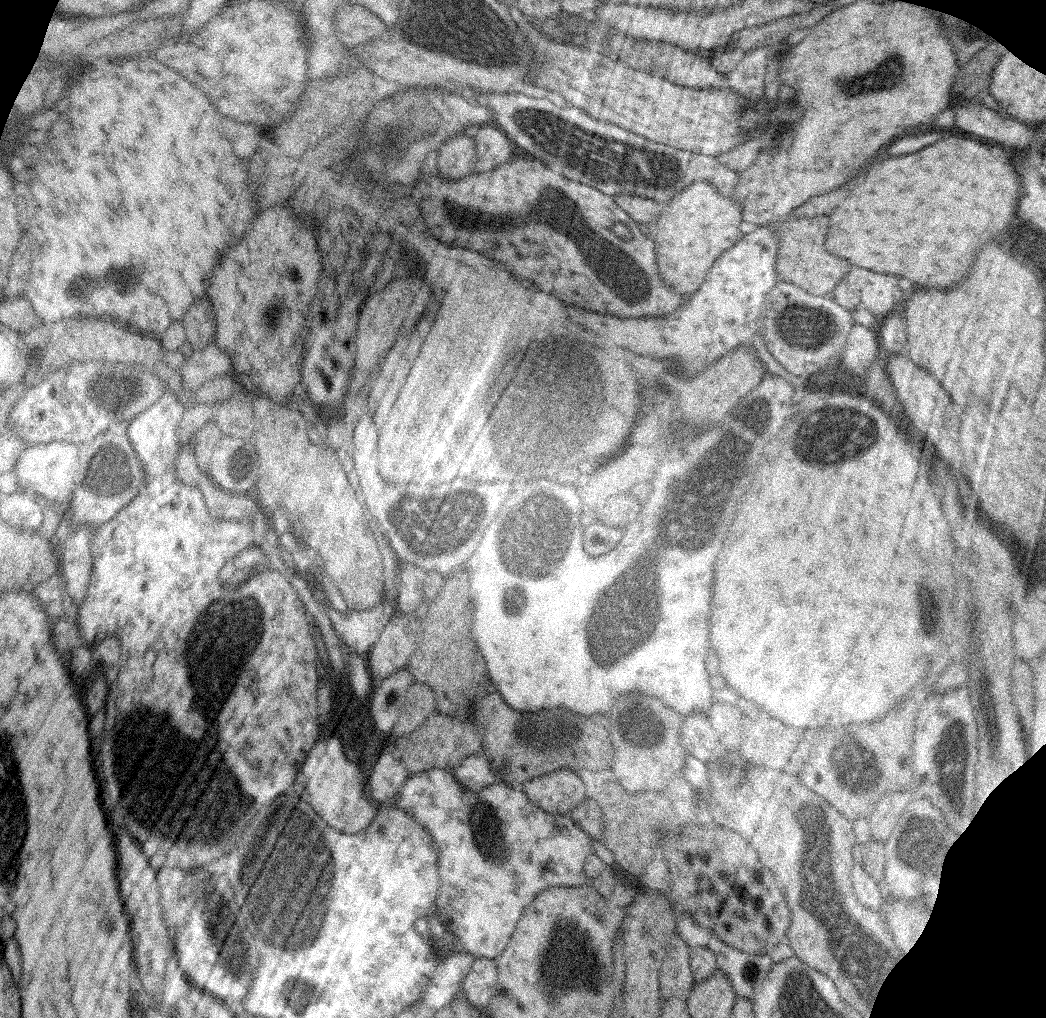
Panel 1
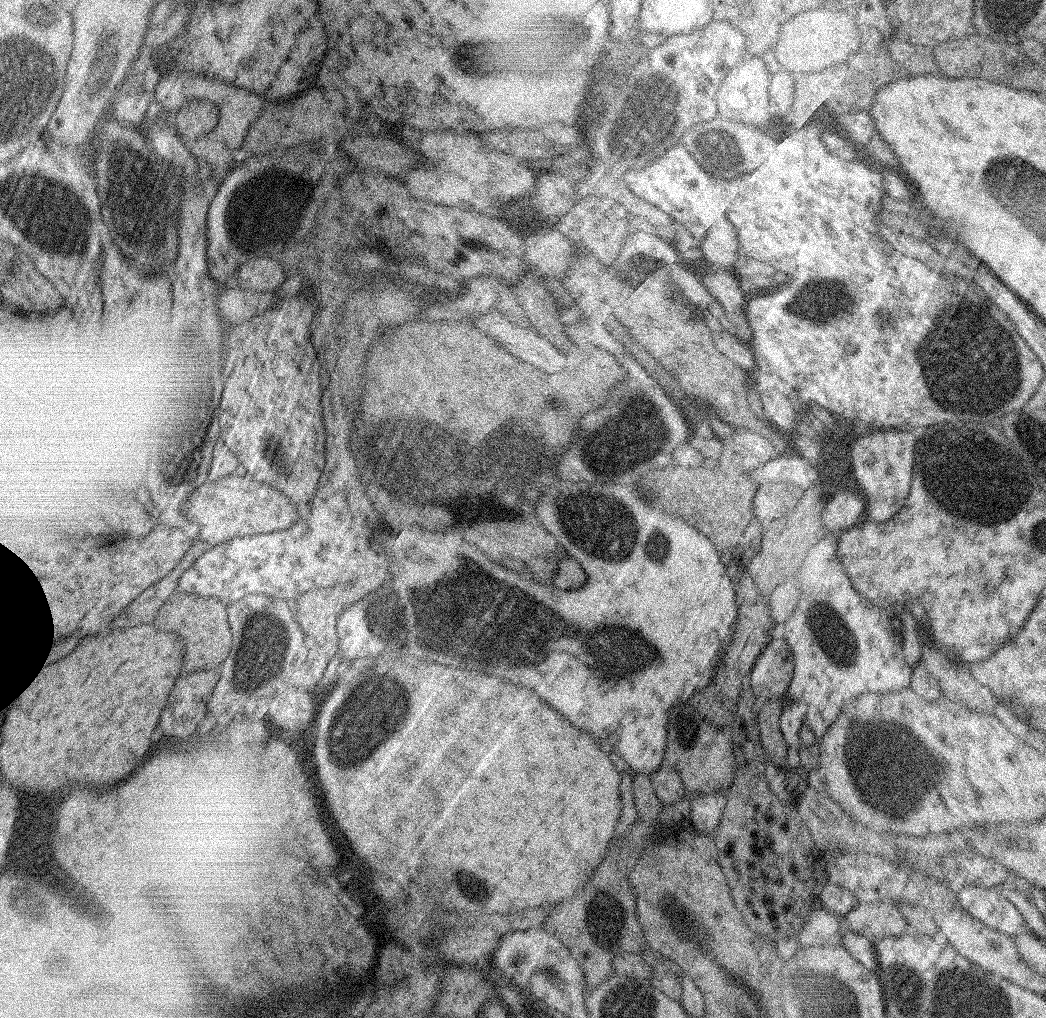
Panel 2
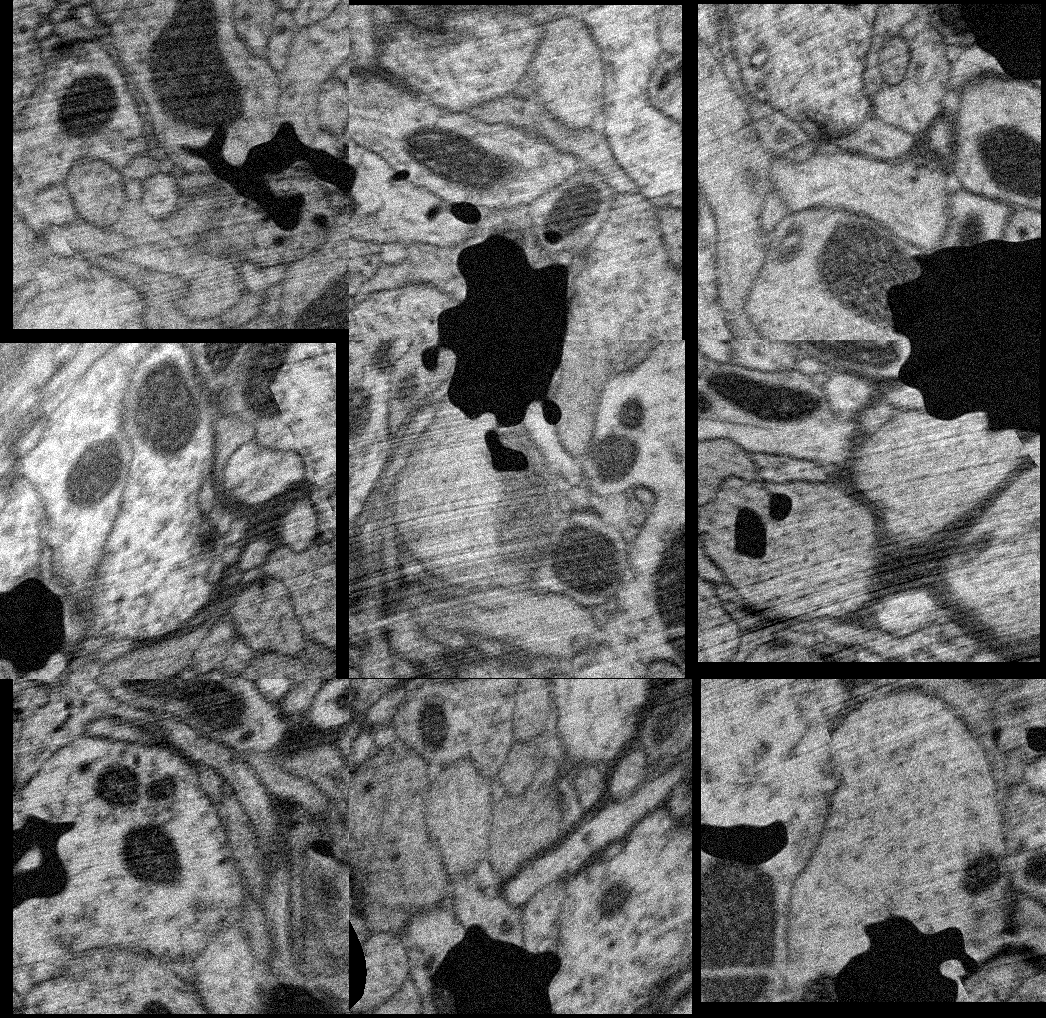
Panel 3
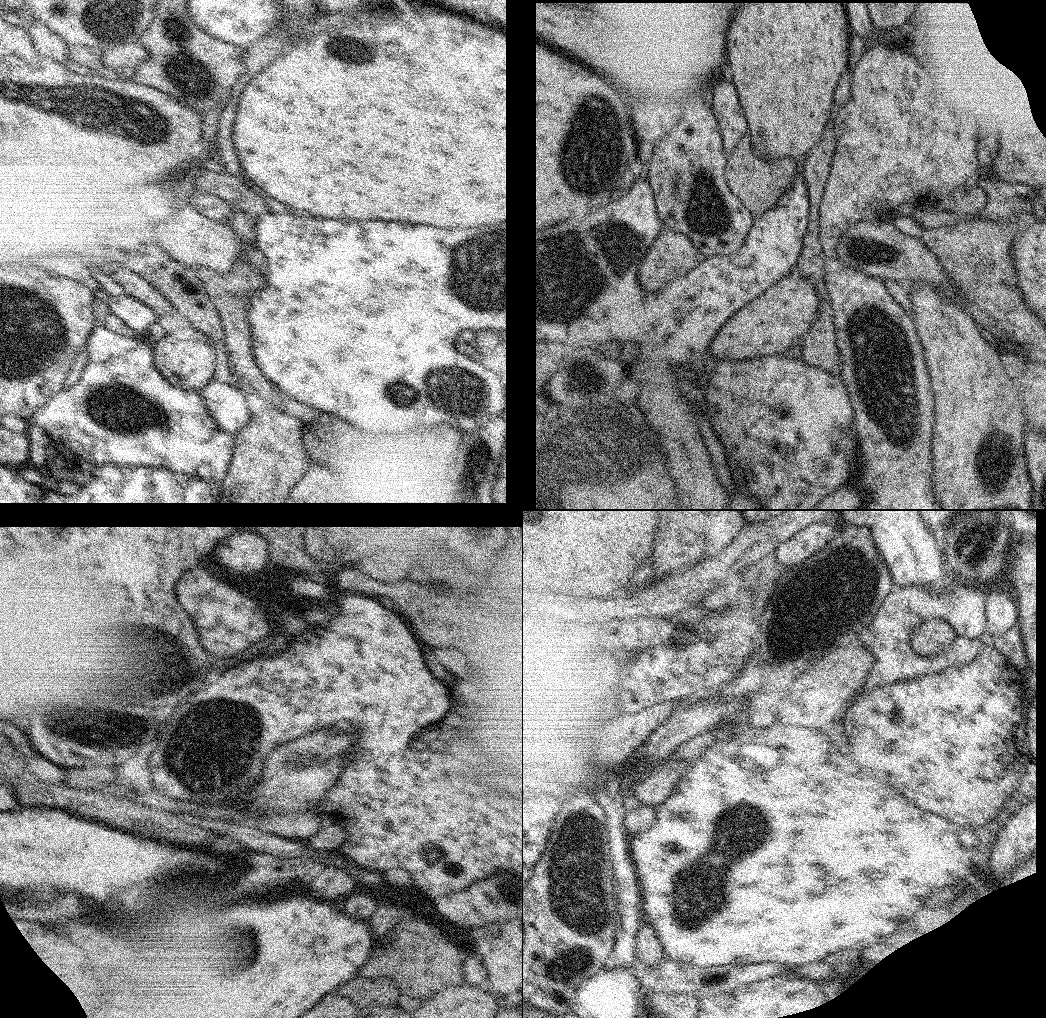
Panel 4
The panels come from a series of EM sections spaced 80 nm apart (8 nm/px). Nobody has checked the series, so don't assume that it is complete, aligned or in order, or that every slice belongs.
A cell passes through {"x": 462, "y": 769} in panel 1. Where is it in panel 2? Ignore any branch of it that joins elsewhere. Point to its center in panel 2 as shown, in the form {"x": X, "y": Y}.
{"x": 784, "y": 601}

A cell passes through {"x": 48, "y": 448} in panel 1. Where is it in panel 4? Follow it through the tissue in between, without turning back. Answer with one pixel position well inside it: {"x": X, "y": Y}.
{"x": 500, "y": 951}

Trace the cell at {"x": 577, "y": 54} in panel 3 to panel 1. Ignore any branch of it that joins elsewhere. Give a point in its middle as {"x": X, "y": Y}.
{"x": 695, "y": 228}

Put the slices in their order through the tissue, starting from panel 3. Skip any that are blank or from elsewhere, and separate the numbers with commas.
3, 4, 2, 1

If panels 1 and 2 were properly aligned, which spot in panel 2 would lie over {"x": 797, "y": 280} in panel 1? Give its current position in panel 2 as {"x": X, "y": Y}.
{"x": 222, "y": 620}

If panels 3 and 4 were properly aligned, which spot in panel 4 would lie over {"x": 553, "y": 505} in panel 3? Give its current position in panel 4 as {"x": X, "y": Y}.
{"x": 552, "y": 431}

